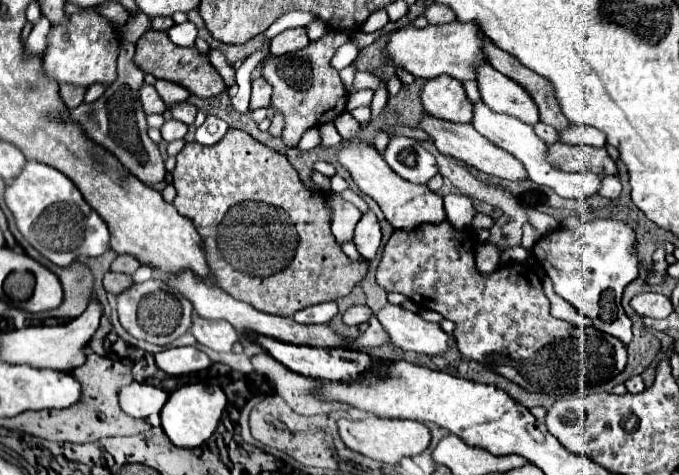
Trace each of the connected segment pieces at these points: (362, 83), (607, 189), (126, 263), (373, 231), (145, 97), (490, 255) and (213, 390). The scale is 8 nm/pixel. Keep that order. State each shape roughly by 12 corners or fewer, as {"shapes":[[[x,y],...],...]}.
{"shapes":[[[356,73],[354,91],[380,87],[380,79],[370,73]],[[618,177],[602,179],[602,197],[618,201],[622,183]],[[118,255],[112,271],[132,275],[140,263],[130,255]],[[372,211],[354,229],[358,253],[370,261],[380,247],[380,225]],[[152,85],[140,89],[144,113],[164,113],[162,99]],[[492,243],[476,247],[476,269],[490,275],[498,269],[500,247]],[[184,385],[160,413],[176,447],[200,447],[216,431],[226,395]]]}

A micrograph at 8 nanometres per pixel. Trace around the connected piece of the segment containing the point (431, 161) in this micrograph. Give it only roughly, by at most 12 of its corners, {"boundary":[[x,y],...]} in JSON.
{"boundary":[[392,137],[384,161],[410,183],[438,173],[434,155],[410,137]]}

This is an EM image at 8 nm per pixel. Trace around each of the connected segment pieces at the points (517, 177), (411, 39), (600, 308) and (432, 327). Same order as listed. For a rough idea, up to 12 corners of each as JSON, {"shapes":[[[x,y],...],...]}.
{"shapes":[[[424,115],[420,127],[442,155],[506,181],[528,179],[510,153],[472,123]],[[452,21],[394,31],[386,65],[420,79],[474,79],[484,33]],[[596,219],[532,253],[598,331],[632,341],[620,305],[638,277],[630,225]],[[388,303],[376,317],[400,349],[438,355],[440,325]]]}

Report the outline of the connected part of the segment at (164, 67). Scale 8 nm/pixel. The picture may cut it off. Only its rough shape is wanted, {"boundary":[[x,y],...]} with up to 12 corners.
{"boundary":[[146,31],[134,63],[200,99],[226,85],[196,47]]}

